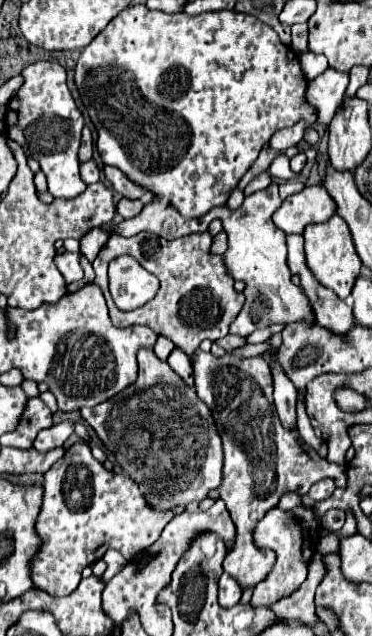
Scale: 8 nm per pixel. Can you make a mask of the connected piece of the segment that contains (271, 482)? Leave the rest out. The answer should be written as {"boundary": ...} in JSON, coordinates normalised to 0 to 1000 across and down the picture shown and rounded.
{"boundary":[[[530,550],[519,582],[530,623],[562,638],[599,692],[605,720],[589,777],[637,827],[637,846],[626,865],[599,881],[599,896],[626,906],[653,928],[685,925],[712,912],[718,899],[728,899],[745,874],[734,865],[691,862],[680,855],[675,843],[685,824],[772,770],[815,780],[868,752],[895,752],[911,767],[927,764],[927,733],[879,726],[804,686],[798,676],[777,679],[755,670],[734,635],[734,591],[702,560],[632,563],[605,557],[578,563],[562,553]]]}

